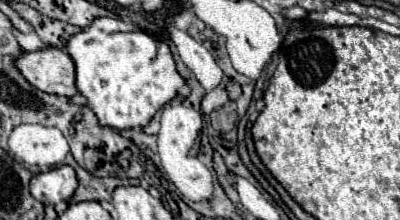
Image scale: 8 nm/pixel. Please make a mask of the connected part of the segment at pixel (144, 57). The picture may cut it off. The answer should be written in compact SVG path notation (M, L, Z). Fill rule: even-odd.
M98 18L90 28L72 36L66 50L76 64L78 92L86 96L102 126L116 130L144 128L184 86L184 78L178 74L166 42L142 30L108 32L108 18Z

